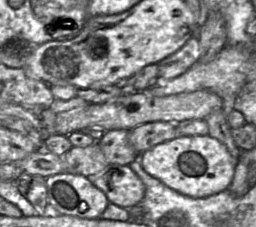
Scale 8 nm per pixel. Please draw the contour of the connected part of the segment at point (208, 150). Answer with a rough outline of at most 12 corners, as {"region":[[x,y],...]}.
{"region":[[210,135],[178,136],[139,156],[172,190],[229,188],[238,159]]}

